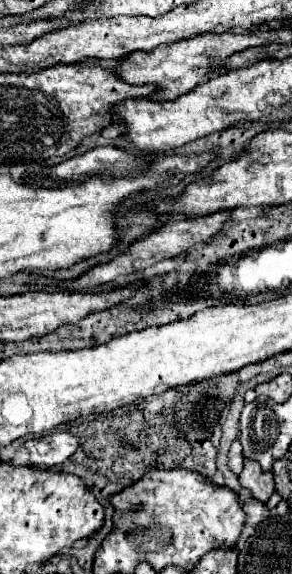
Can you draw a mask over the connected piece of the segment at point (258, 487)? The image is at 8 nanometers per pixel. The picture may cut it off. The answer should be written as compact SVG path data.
M246 459L244 461L244 469L242 473L238 475L240 479L240 485L246 487L254 499L266 503L270 499L270 495L274 493L274 475L272 473L262 473L258 463Z

